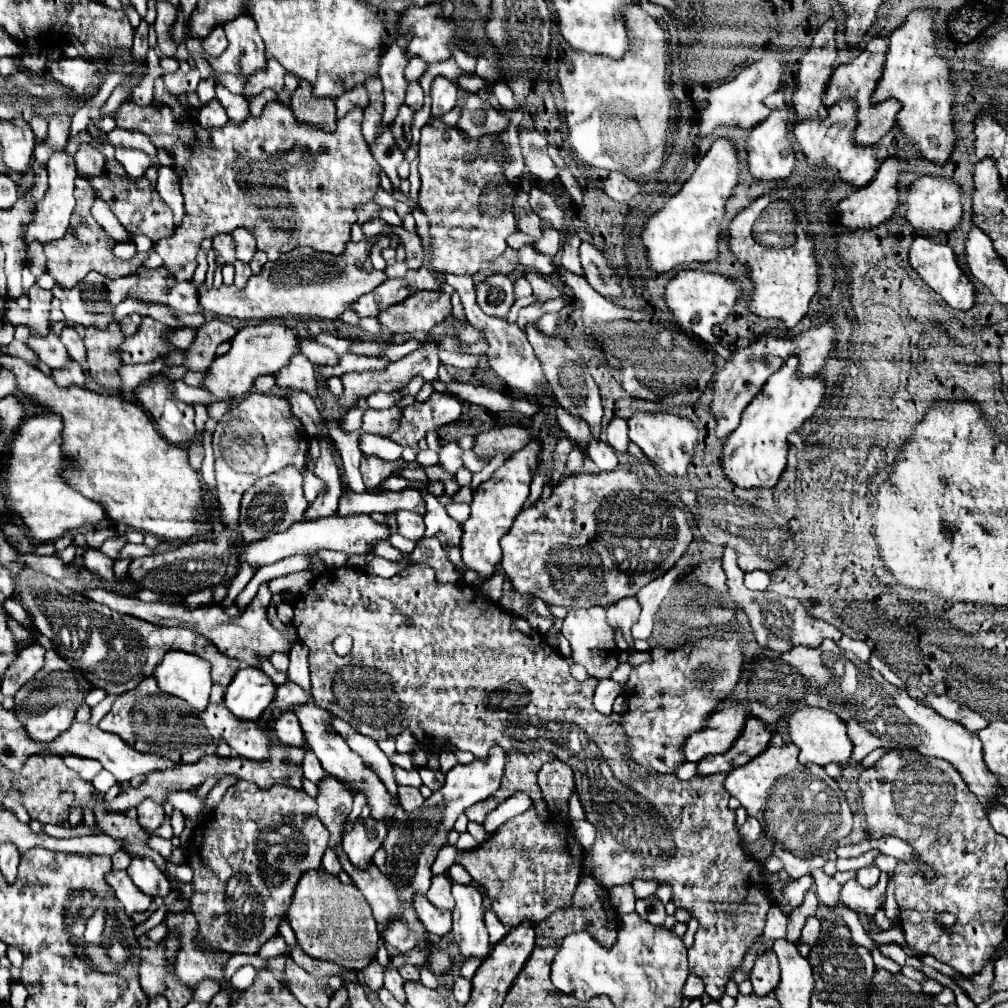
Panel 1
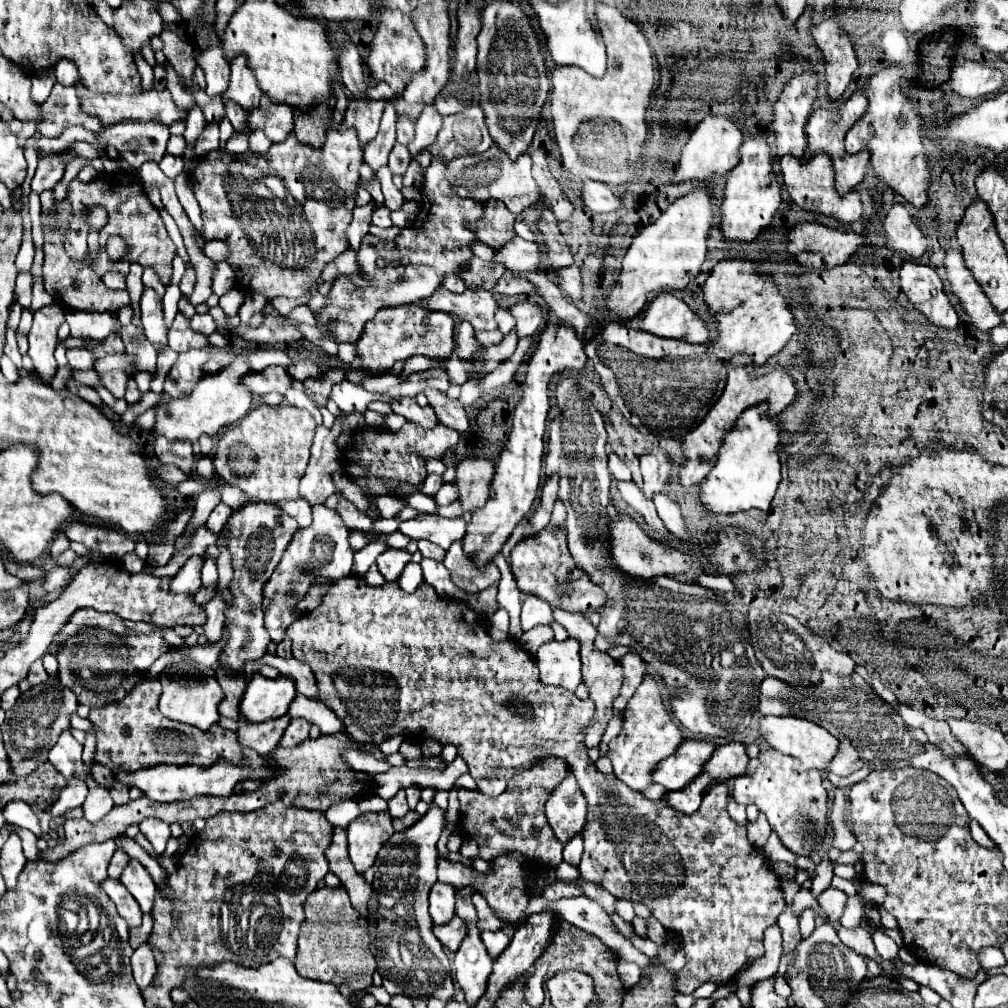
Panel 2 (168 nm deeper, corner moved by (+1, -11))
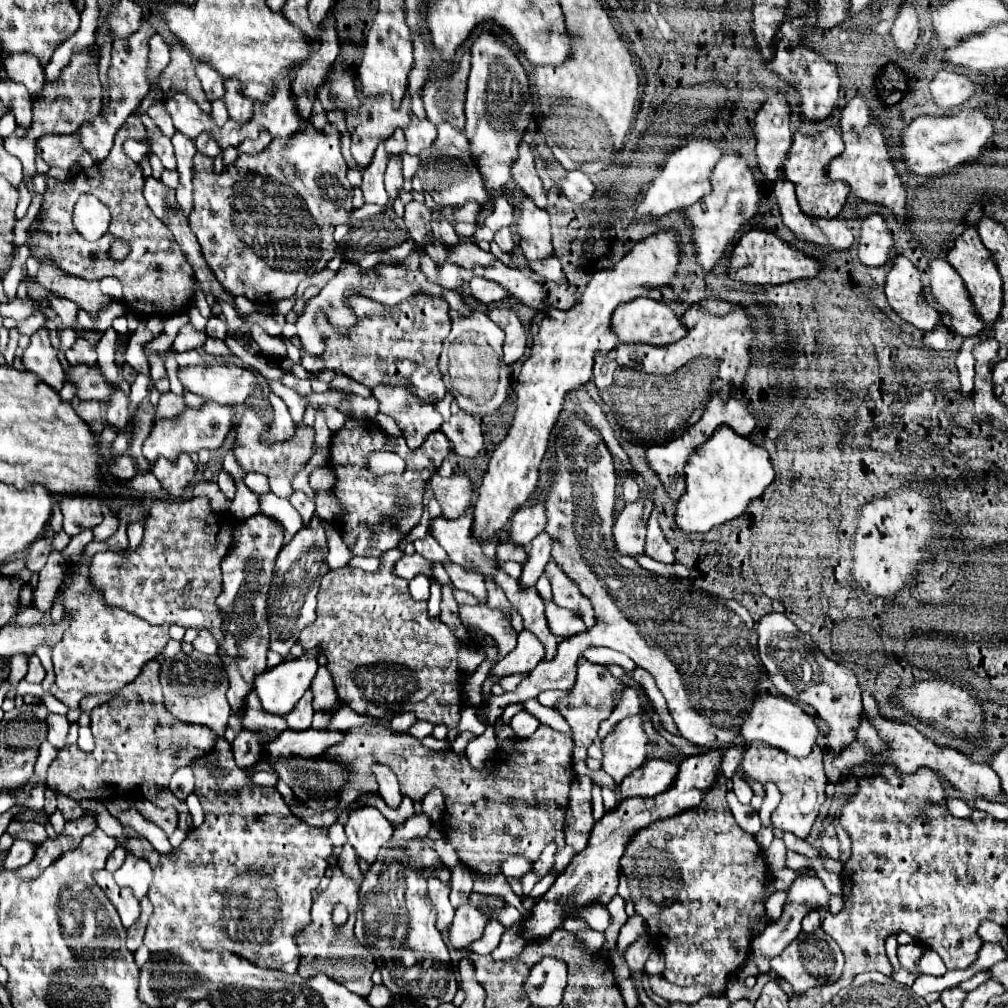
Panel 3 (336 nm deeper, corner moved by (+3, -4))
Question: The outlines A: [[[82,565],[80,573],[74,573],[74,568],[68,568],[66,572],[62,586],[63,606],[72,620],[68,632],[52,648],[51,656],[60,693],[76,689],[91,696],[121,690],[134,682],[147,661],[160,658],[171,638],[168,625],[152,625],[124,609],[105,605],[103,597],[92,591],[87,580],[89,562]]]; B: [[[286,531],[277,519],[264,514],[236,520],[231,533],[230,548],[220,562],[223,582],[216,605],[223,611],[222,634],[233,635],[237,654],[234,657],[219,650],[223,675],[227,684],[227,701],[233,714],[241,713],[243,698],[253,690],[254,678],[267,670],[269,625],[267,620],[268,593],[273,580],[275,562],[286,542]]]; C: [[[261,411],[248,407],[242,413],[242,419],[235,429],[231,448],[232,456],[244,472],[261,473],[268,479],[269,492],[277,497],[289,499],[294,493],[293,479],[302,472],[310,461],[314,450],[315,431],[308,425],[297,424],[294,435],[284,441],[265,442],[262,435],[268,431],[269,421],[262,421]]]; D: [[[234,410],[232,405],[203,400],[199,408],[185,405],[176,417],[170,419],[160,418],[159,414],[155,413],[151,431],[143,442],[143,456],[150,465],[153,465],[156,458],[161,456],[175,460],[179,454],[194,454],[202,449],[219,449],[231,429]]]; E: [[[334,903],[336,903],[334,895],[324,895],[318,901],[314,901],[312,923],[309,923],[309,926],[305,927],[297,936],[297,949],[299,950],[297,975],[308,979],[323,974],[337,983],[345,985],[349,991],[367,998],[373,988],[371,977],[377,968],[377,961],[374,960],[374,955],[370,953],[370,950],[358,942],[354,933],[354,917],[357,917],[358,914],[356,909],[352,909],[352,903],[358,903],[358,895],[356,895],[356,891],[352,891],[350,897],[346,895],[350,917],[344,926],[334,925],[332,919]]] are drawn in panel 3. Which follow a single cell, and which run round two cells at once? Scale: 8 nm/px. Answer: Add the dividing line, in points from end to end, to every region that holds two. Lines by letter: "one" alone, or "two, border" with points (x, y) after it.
A: one
B: one
C: one
D: one
E: one

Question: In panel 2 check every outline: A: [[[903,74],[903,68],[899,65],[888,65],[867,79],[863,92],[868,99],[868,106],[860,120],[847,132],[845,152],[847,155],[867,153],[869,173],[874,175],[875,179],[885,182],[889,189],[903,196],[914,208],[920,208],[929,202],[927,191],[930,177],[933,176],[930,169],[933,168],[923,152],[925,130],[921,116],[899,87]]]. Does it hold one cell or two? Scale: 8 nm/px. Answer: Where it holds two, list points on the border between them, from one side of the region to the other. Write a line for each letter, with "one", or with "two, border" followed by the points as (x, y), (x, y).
A: one

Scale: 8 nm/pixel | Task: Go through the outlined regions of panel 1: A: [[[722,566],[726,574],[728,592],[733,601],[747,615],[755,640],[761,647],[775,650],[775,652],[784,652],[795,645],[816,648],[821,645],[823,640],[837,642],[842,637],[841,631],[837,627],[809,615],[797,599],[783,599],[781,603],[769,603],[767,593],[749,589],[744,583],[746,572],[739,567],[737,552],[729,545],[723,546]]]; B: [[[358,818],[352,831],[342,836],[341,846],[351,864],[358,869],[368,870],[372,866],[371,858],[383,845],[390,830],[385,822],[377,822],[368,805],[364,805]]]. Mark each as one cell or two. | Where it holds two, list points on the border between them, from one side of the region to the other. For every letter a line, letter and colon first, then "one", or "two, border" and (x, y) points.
A: one
B: one

